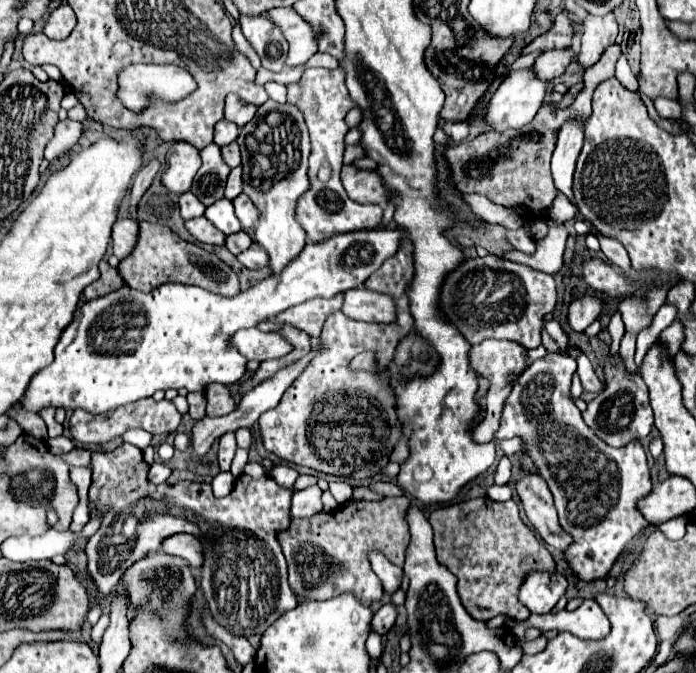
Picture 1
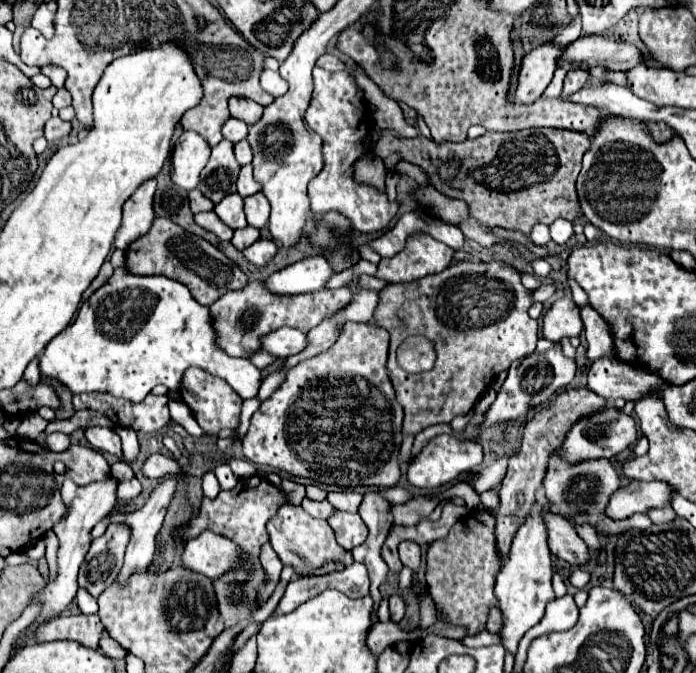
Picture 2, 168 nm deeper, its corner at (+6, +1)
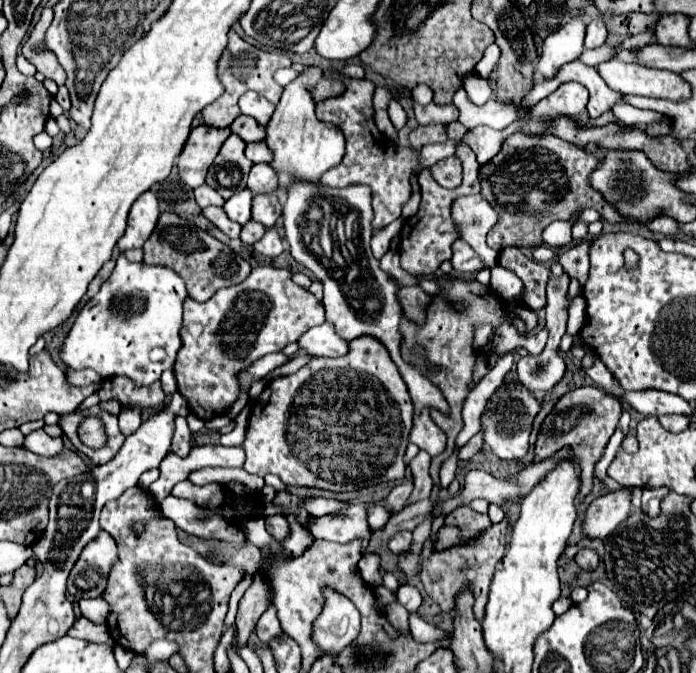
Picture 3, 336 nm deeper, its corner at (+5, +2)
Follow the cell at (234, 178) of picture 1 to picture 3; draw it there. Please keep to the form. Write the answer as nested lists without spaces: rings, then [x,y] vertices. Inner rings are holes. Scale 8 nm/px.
[[[269,163],[253,165],[253,169],[249,173],[249,181],[247,181],[247,187],[253,193],[273,193],[277,189],[277,185],[279,185],[279,177]]]

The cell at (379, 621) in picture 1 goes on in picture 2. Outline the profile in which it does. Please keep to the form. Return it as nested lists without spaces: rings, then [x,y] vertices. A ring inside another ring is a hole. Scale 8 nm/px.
[[[390,596],[388,608],[390,608],[390,620],[400,622],[404,616],[404,600],[400,596]]]

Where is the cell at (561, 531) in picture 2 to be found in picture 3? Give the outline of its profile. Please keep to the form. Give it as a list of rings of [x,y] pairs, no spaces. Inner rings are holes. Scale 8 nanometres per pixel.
[[[581,549],[577,555],[575,555],[575,561],[581,569],[587,569],[587,571],[593,571],[599,563],[599,555],[593,551],[593,549]]]

